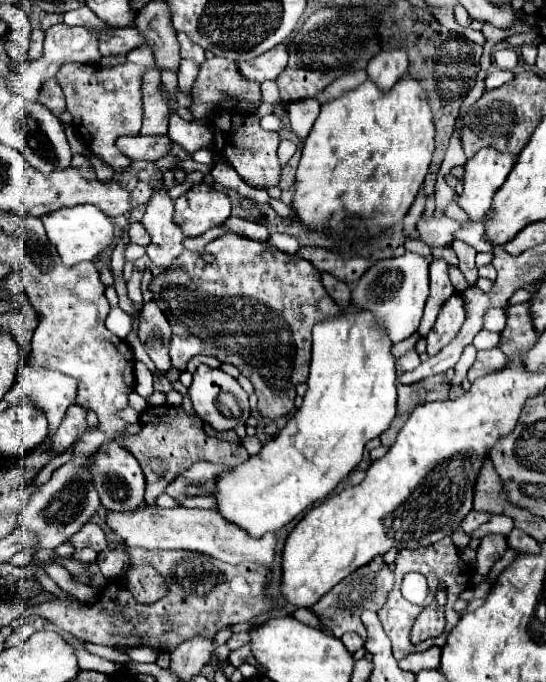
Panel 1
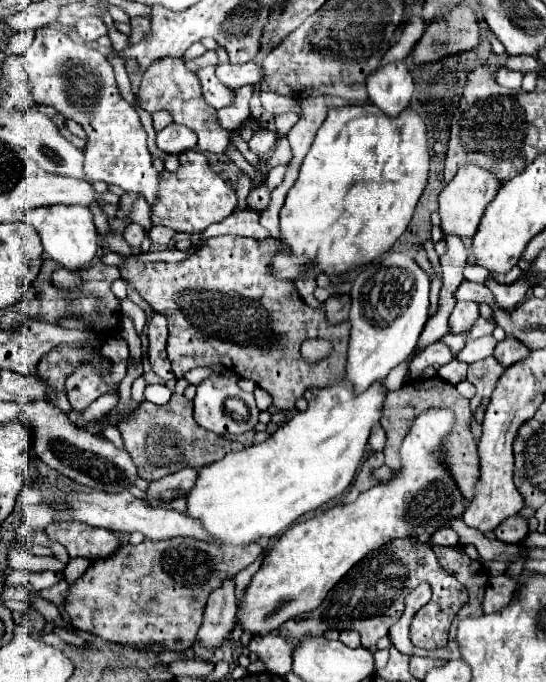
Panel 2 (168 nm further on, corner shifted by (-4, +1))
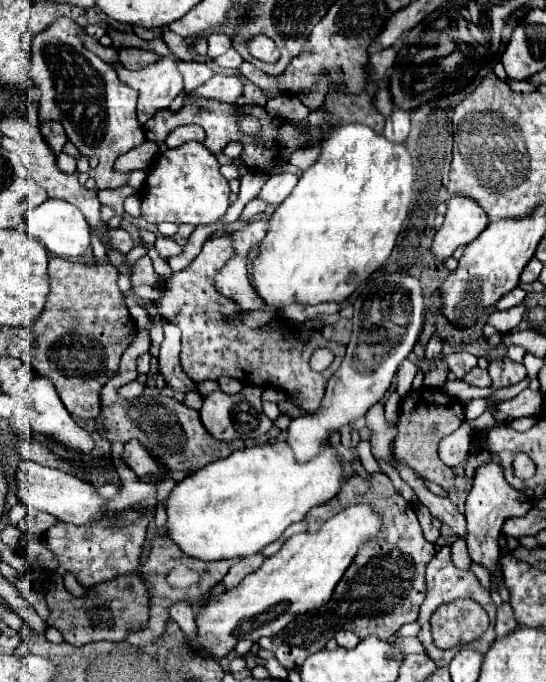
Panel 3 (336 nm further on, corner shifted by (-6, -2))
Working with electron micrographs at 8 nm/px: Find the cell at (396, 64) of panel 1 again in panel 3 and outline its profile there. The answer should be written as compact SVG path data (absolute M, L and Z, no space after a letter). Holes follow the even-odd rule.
M393 103L393 111L385 119L383 135L387 135L387 139L391 139L391 141L403 141L409 135L409 125L411 125L409 111L401 109L397 103Z

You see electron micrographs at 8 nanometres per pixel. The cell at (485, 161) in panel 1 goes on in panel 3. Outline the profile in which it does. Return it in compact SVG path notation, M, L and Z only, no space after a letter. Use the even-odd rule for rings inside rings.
M455 195L447 201L447 213L441 229L433 239L433 255L445 261L459 245L469 245L487 227L489 219L481 205L465 195Z

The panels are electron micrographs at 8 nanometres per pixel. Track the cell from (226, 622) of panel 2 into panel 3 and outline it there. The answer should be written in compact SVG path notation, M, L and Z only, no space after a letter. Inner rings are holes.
M257 553L257 555L251 555L251 557L243 557L241 561L237 561L237 563L229 569L229 573L225 575L225 579L223 579L225 591L237 587L237 585L243 581L243 577L251 575L253 571L257 571L263 561L265 561L265 559L263 559L259 553Z

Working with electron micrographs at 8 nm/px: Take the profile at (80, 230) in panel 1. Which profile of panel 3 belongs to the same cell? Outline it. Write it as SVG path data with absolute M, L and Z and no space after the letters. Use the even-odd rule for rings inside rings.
M47 199L43 205L39 205L27 213L27 225L29 225L29 235L35 237L37 241L41 241L47 247L47 251L53 253L55 257L63 257L63 259L83 257L87 253L87 249L91 247L89 225L85 221L83 213L79 213L79 209L67 201Z

